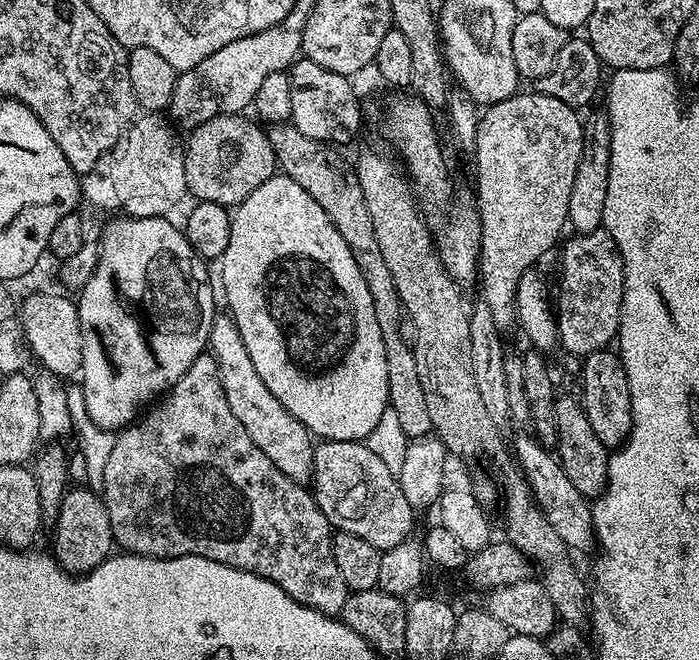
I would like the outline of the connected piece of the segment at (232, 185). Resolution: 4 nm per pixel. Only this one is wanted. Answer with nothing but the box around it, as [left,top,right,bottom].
[184,114,278,206]

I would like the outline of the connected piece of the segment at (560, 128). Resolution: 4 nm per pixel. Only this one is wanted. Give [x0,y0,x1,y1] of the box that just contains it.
[474,90,585,330]

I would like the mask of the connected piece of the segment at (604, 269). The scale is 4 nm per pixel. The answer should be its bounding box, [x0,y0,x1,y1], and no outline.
[554,227,624,358]

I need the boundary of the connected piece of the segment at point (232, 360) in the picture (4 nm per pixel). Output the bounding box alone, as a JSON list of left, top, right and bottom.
[208,315,314,484]

